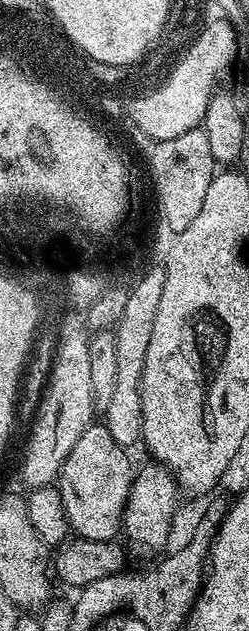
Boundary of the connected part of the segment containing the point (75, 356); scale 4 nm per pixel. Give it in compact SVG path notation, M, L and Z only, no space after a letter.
M69 333L65 345L57 344L53 368L41 397L31 428L29 442L25 445L25 458L21 461L21 477L30 490L54 484L60 478L61 468L71 455L71 447L79 443L79 435L94 424L93 388L91 387L91 351L89 341L81 341L77 333Z

